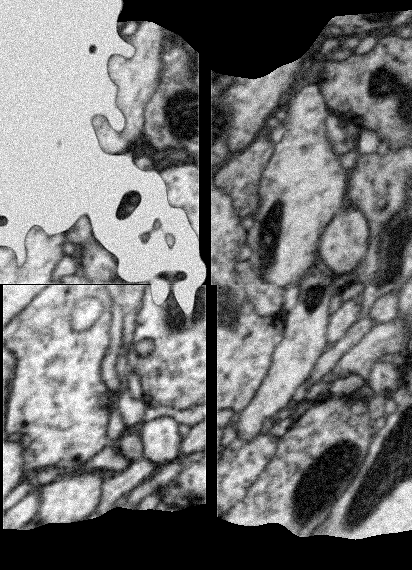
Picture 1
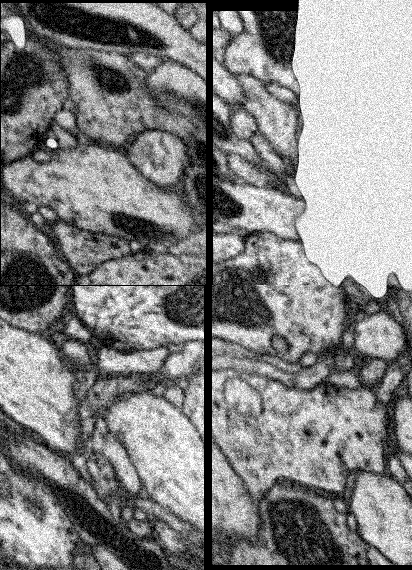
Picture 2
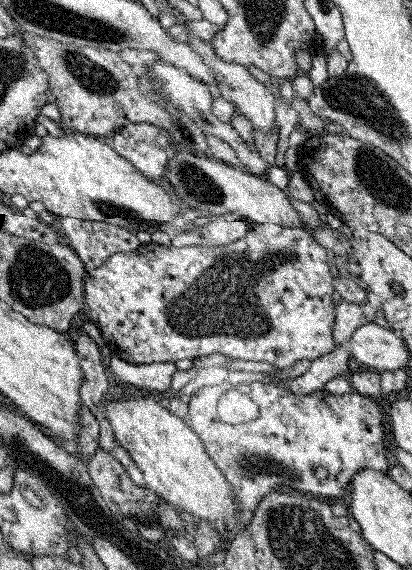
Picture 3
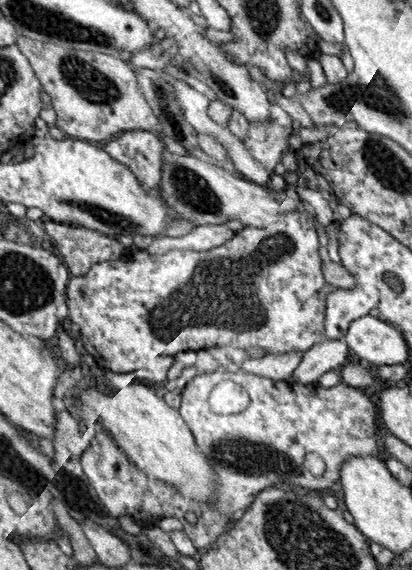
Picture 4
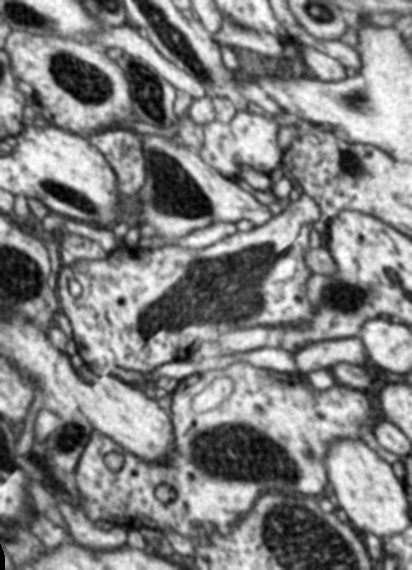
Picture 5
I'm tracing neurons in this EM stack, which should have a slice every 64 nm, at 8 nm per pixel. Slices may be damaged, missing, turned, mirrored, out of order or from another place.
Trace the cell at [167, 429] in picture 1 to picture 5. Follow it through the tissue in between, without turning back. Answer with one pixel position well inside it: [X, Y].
[392, 346]

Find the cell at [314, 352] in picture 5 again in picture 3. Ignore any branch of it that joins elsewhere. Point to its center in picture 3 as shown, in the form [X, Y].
[323, 370]

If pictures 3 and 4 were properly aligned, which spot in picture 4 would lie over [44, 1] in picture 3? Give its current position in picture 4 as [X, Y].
[46, 9]

